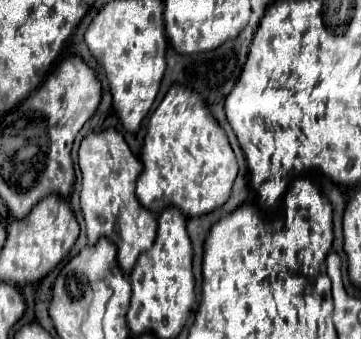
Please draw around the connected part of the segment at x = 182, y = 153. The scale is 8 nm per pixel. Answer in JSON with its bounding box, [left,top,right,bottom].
[136,84,238,216]

